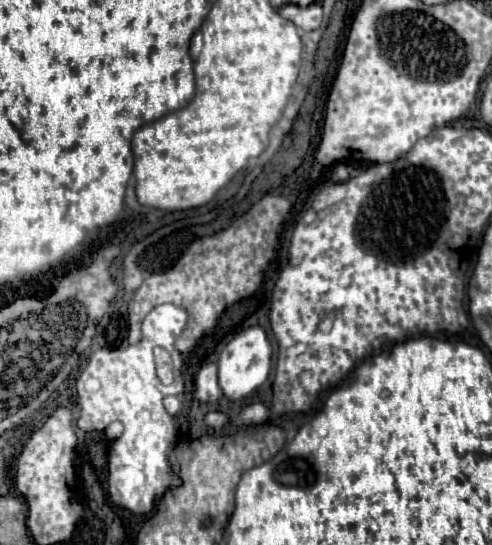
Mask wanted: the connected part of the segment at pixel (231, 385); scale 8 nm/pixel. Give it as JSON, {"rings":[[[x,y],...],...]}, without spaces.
{"rings":[[[248,327],[234,335],[234,339],[224,347],[218,359],[218,385],[226,399],[240,401],[254,393],[270,373],[270,359],[272,359],[272,345],[262,327]]]}

